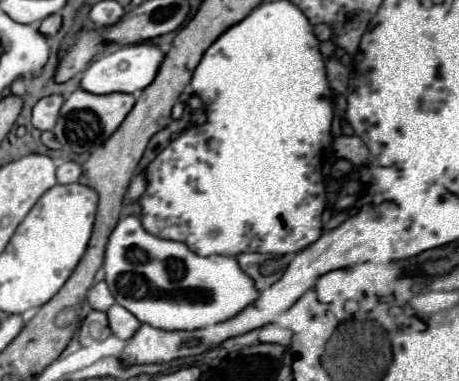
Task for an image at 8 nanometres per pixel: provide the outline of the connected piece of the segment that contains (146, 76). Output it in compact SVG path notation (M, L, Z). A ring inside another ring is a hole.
M153 44L121 46L115 52L103 54L101 58L89 64L89 68L81 74L81 88L91 94L113 94L113 92L139 94L143 88L147 88L153 82L161 60L163 60L163 52L159 46Z

